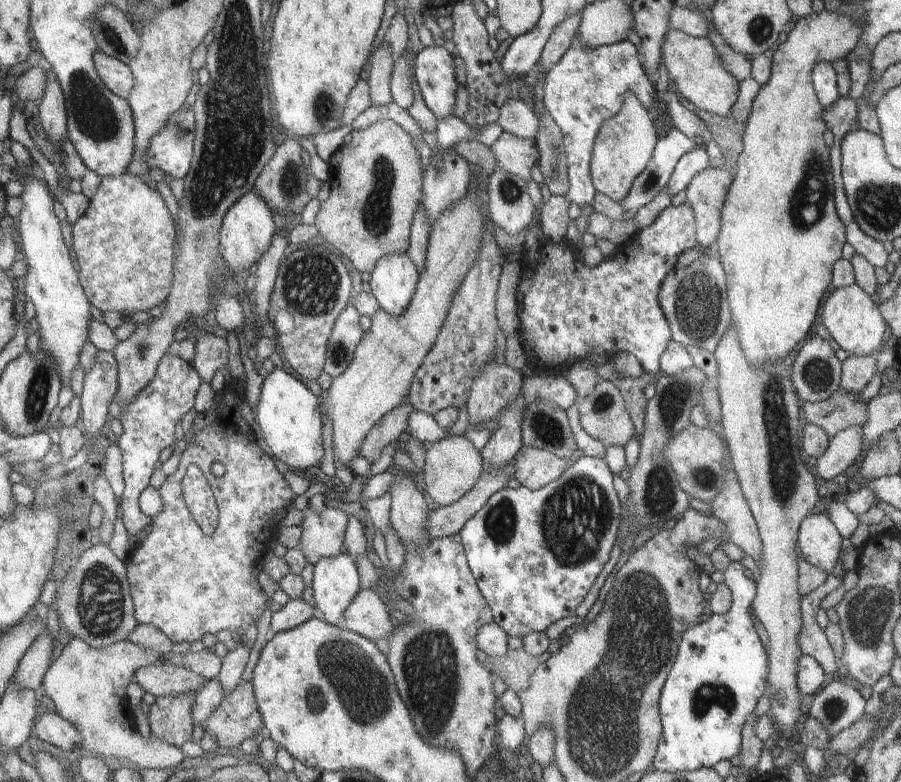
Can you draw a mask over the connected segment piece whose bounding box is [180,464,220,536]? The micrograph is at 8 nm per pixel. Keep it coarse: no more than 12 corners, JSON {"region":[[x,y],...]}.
{"region":[[190,464],[180,485],[192,519],[206,536],[220,507],[202,470]]}

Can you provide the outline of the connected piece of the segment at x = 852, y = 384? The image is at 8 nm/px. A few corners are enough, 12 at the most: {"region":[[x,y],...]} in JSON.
{"region":[[875,354],[842,361],[840,388],[860,393],[877,370]]}

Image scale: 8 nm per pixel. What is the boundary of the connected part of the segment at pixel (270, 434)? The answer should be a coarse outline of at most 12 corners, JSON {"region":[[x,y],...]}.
{"region":[[280,365],[263,379],[256,419],[291,471],[323,462],[316,389]]}

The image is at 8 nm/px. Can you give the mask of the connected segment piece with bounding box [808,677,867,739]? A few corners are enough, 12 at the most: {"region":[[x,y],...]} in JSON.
{"region":[[836,677],[808,716],[831,739],[865,716],[858,685]]}

